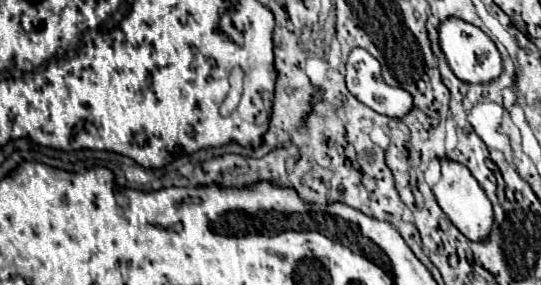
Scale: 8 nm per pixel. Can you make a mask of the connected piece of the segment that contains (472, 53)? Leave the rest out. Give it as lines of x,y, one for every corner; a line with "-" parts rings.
449,17
447,21
443,21
439,25
439,41
441,41
441,49
447,57
447,63
451,67
451,71
457,75
457,79
465,81
465,83
491,83
495,81
501,73
503,73
503,65
501,65
501,55
495,47
495,43
475,25
465,23
457,17

